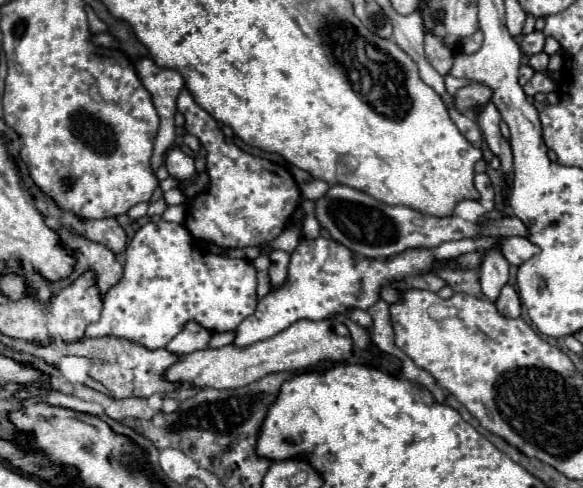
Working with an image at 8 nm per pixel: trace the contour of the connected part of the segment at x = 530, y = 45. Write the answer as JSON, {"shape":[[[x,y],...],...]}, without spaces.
{"shape":[[[534,31],[534,33],[530,33],[530,35],[524,35],[524,39],[522,39],[522,51],[530,57],[530,55],[536,55],[536,53],[540,53],[542,49],[544,49],[544,33],[540,33],[540,31]]]}

